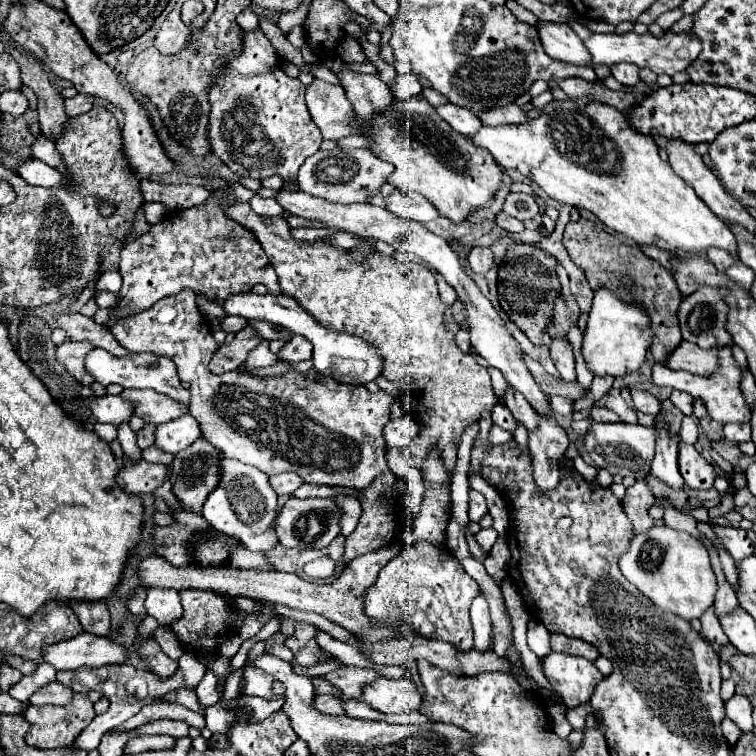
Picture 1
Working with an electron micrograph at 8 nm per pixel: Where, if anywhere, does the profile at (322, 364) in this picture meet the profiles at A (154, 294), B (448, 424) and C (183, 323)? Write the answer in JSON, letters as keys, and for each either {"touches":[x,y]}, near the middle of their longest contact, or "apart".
{"A":{"touches":[238,293]},"B":{"touches":[337,329]},"C":{"touches":[336,380]}}

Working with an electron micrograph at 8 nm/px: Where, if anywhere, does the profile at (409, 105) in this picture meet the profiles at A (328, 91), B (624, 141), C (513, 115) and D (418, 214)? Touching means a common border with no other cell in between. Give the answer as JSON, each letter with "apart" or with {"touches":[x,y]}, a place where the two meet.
{"A":{"touches":[353,125]},"B":{"touches":[488,151]},"C":"apart","D":{"touches":[420,195]}}

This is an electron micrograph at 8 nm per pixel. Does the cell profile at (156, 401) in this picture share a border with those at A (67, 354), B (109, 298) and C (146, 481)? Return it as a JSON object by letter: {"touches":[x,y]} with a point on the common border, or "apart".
{"A":"apart","B":"apart","C":"apart"}

